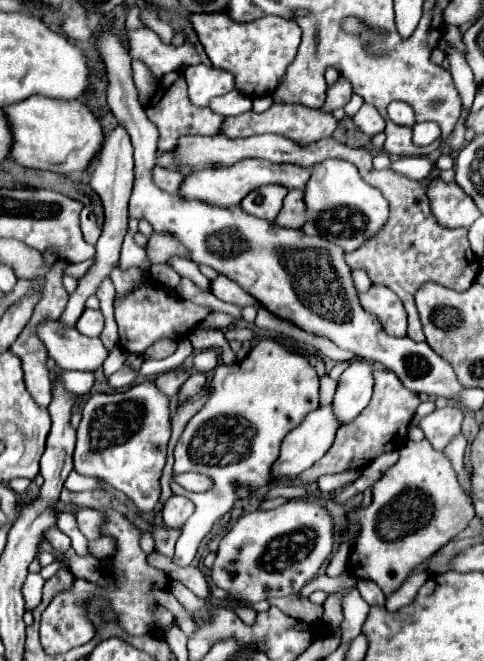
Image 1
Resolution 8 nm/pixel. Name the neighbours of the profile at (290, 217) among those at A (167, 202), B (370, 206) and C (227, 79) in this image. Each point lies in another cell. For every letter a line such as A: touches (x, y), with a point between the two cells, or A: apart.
A: touches (285, 226)
B: touches (304, 209)
C: apart

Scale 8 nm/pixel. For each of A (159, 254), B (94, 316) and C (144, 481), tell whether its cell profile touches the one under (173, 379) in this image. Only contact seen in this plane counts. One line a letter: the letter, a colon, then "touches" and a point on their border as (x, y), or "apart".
A: apart
B: apart
C: touches (159, 389)

